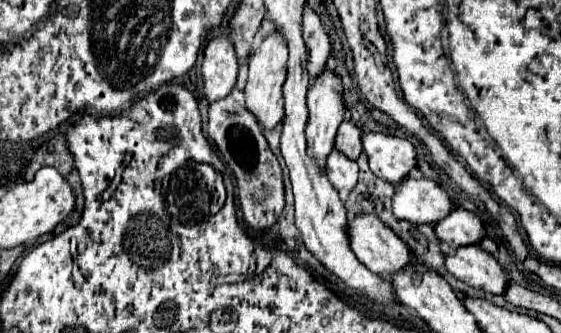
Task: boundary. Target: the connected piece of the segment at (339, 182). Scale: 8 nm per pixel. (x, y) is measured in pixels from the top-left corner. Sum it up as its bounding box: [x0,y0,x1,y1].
[325,148,359,192]

